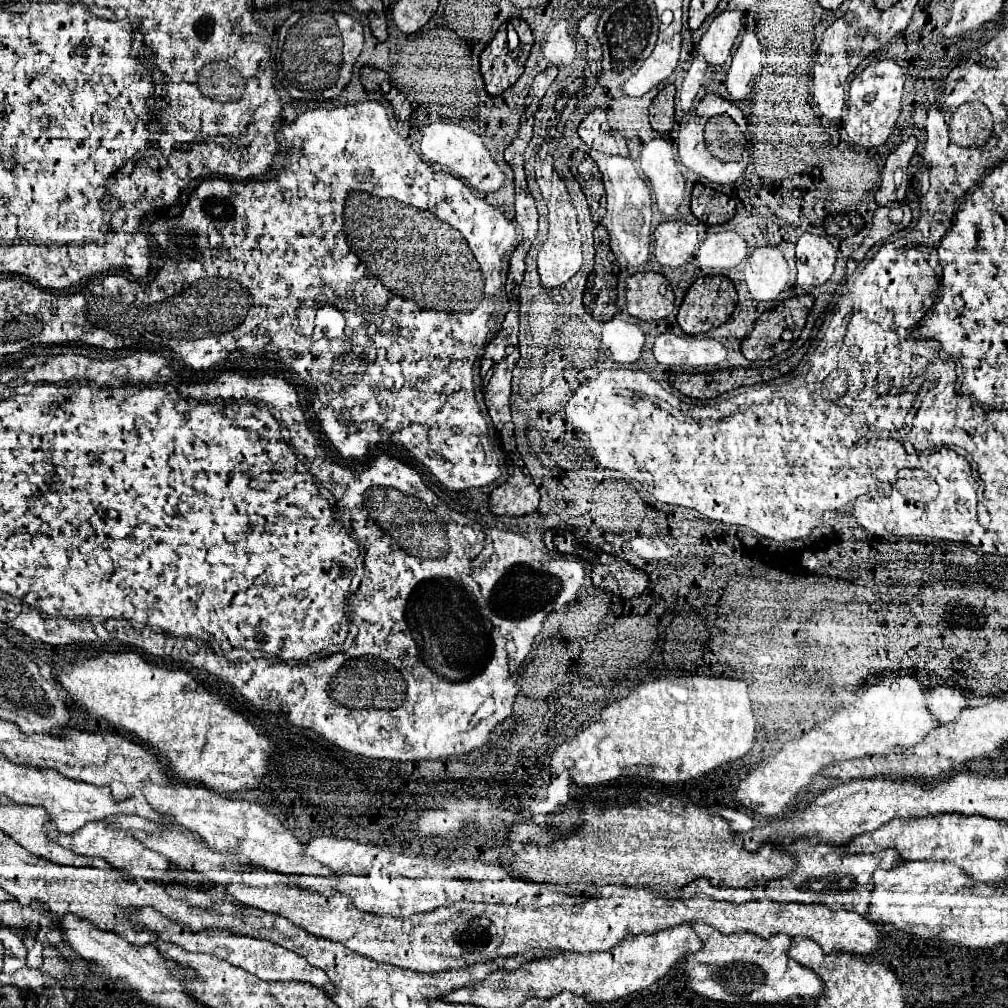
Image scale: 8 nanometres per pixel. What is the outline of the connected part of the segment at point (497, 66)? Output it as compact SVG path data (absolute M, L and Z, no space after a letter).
M512 20L512 26L520 38L520 46L512 54L508 52L506 40L508 24L500 26L494 40L480 54L480 72L484 78L484 88L490 96L500 96L520 78L520 74L524 72L526 56L534 44L528 26L522 20Z

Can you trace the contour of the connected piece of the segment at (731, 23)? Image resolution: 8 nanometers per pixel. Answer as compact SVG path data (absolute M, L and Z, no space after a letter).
M728 10L718 14L708 32L702 36L700 44L698 44L698 52L706 58L708 64L712 66L720 66L728 60L730 50L736 42L736 36L742 30L742 18L744 14L740 10Z

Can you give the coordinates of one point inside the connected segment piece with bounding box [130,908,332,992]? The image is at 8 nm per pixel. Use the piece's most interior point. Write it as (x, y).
(264, 959)

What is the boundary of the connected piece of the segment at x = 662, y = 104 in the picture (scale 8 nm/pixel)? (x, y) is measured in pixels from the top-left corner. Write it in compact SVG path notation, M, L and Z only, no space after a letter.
M666 84L650 106L650 124L658 134L670 132L674 126L674 86Z

